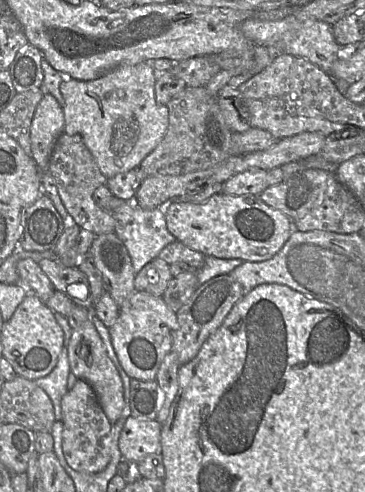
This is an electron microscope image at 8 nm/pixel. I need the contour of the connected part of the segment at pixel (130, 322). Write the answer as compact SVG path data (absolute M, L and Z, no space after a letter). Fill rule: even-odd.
M135 291L119 307L116 322L109 334L118 360L131 379L153 381L165 356L172 349L172 333L177 328L177 315L162 297Z

